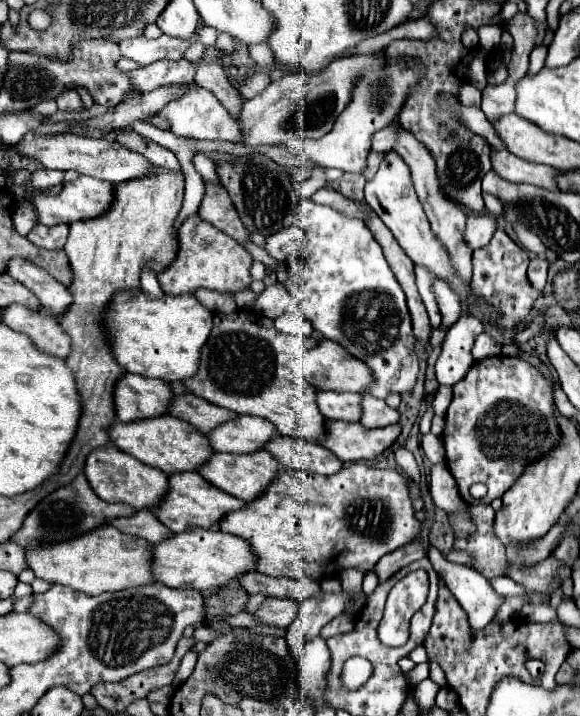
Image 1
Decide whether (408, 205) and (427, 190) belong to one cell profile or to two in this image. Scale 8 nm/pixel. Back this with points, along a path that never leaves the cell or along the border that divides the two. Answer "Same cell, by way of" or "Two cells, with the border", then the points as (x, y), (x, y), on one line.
Two cells, with the border (403, 159), (410, 167), (416, 194), (423, 211), (426, 213), (434, 236)

